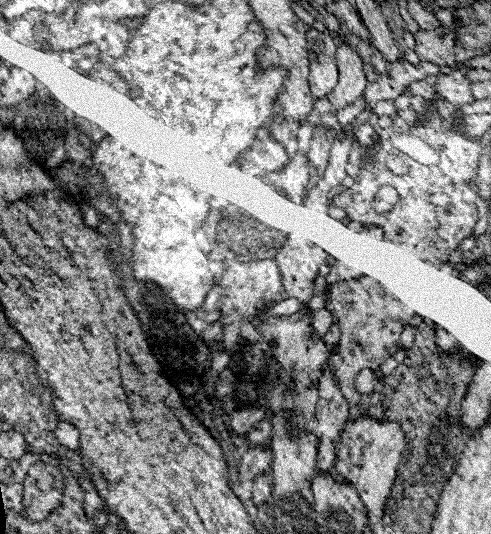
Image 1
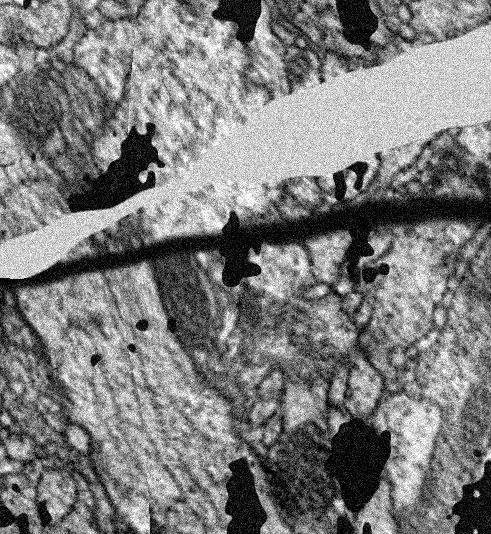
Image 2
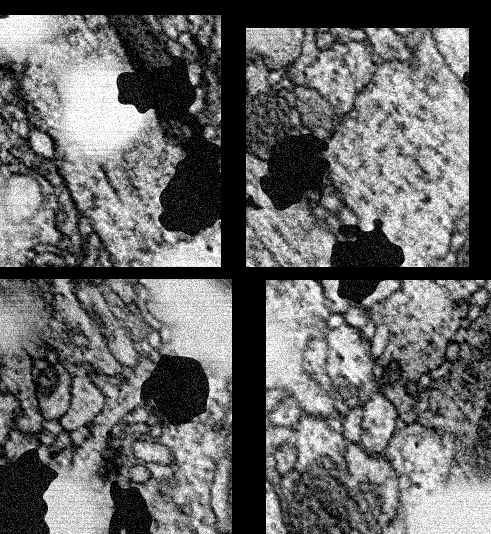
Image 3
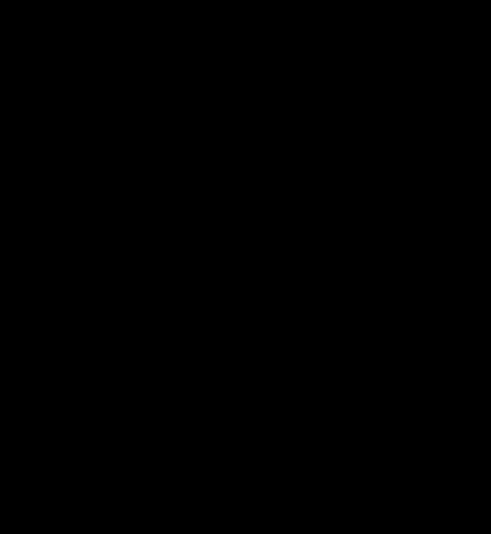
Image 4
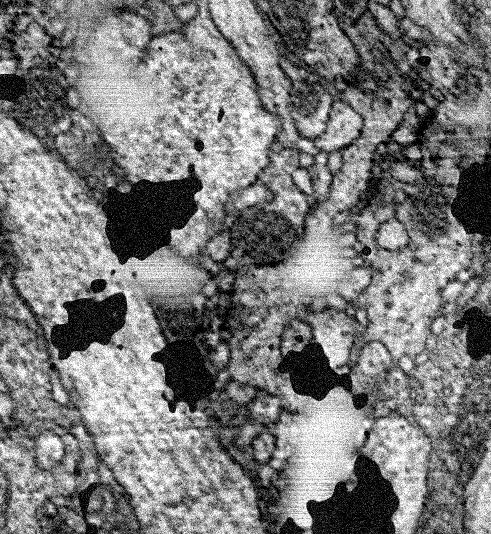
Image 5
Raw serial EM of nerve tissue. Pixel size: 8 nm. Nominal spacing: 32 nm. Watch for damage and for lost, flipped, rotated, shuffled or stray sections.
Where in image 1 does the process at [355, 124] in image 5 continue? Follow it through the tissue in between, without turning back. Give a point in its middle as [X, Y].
[352, 78]

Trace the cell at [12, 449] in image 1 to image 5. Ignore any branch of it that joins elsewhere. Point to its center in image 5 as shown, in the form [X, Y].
[0, 404]

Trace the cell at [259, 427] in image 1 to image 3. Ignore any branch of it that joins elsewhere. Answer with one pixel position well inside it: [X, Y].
[287, 414]

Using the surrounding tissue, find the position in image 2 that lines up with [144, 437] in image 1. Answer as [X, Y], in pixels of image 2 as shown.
[157, 404]

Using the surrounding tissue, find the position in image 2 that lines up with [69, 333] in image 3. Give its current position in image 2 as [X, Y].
[320, 16]

